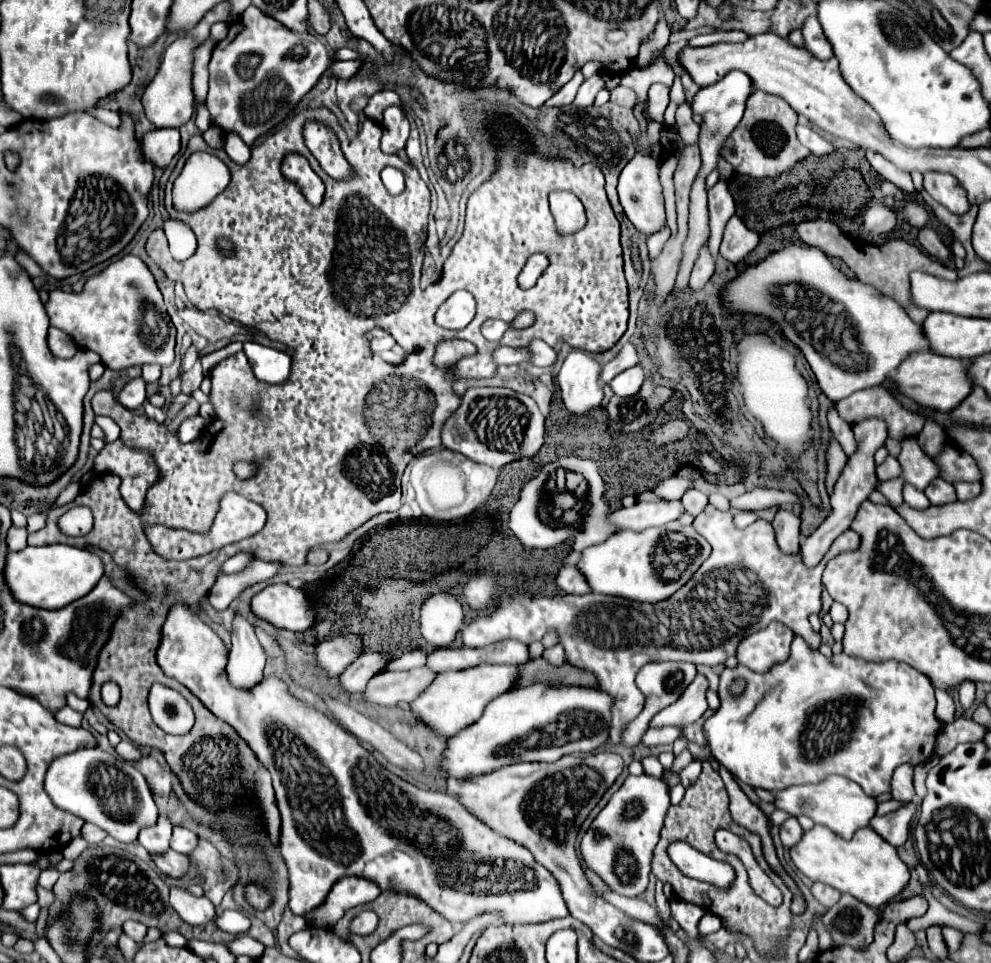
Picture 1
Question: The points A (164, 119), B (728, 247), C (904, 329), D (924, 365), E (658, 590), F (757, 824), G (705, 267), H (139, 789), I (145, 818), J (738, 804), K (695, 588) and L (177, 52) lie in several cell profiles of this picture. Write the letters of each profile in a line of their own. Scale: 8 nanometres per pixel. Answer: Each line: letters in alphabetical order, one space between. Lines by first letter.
A L
B
C
D
E
F J
G
H I
K

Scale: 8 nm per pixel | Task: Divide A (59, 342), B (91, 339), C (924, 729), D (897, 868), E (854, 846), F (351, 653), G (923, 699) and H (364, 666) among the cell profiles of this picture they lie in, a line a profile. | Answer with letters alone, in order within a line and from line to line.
A
B
C G
D E
F
H

